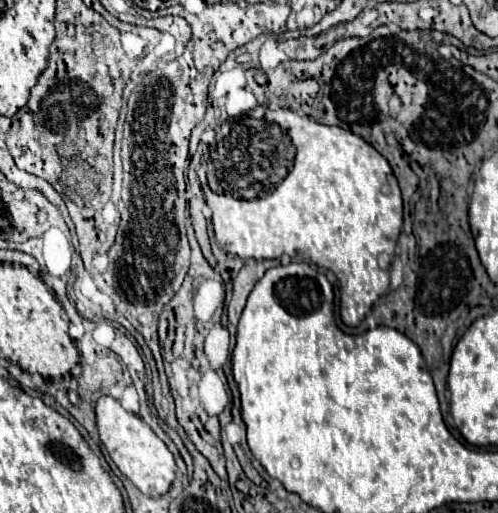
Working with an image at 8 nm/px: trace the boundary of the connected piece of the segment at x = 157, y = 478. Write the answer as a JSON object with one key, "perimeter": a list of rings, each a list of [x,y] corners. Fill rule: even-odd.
{"perimeter":[[[100,396],[96,402],[96,426],[112,462],[126,478],[132,480],[132,484],[140,492],[148,496],[162,496],[170,490],[170,484],[176,474],[174,458],[166,444],[150,430],[146,422],[142,422],[136,414],[124,410],[122,404],[112,396]]]}

